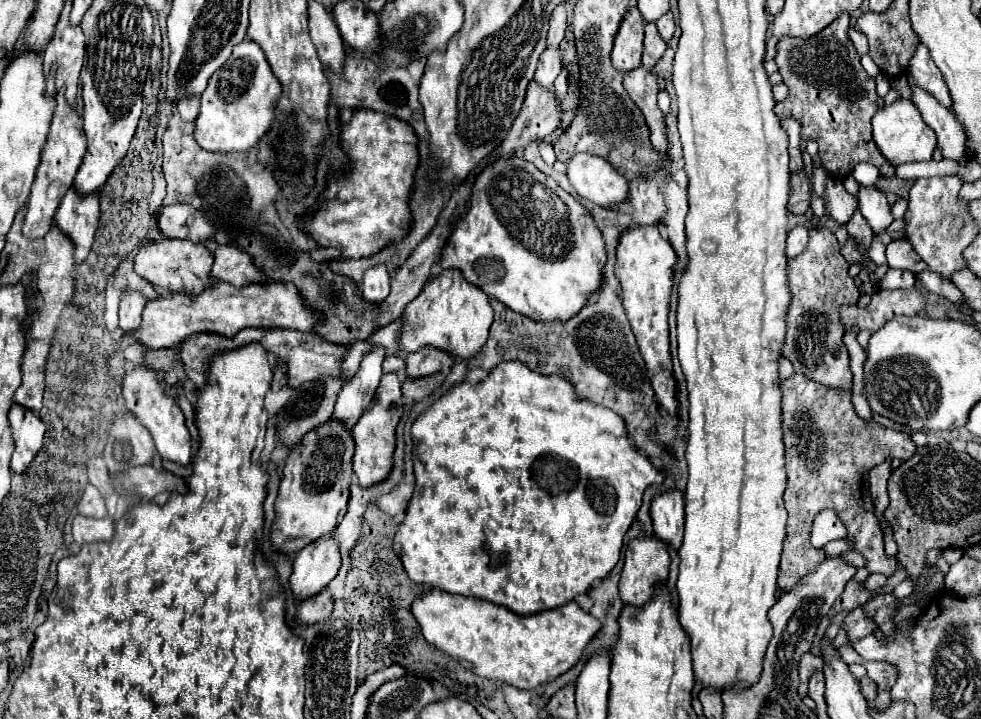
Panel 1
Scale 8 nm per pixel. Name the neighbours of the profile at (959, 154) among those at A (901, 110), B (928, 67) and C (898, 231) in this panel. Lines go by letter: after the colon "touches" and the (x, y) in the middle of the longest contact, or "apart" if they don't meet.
A: touches (925, 121)
B: touches (932, 96)
C: apart

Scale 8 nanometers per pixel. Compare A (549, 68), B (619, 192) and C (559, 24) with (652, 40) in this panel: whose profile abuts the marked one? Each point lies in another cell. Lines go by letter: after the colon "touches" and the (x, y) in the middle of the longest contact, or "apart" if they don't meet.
A: apart
B: apart
C: apart

